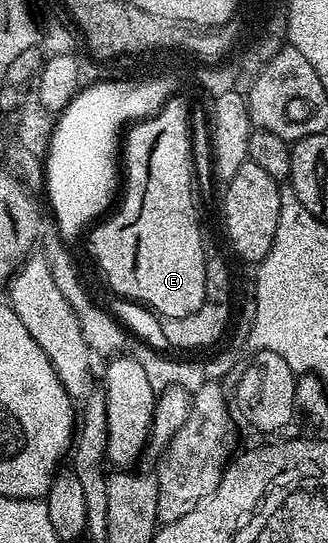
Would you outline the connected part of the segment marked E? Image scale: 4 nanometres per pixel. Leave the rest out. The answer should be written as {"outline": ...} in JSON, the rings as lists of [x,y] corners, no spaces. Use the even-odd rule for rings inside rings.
{"outline":[[[171,97],[157,114],[133,123],[125,131],[124,190],[125,186],[122,207],[118,211],[115,209],[89,231],[90,250],[107,284],[118,296],[139,303],[162,318],[188,316],[188,312],[196,312],[196,308],[207,301],[205,250],[202,247],[204,235],[198,227],[198,210],[194,207],[194,174],[190,171],[190,110],[184,99]]]}

